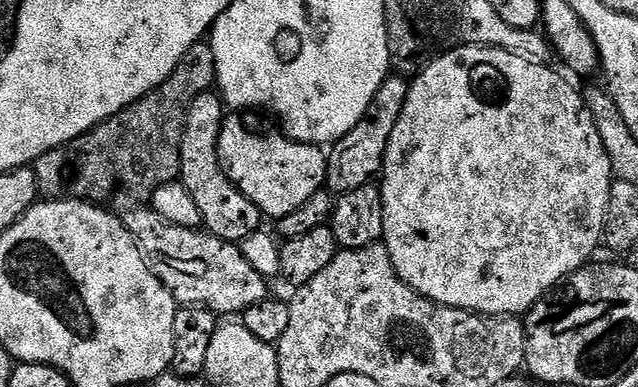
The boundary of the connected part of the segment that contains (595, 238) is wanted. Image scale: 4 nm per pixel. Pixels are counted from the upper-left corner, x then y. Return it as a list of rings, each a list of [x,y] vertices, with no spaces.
[[[463,47],[456,48],[453,52],[445,51],[435,57],[419,73],[421,76],[416,81],[411,81],[402,114],[386,146],[382,179],[378,184],[384,207],[382,243],[387,246],[392,265],[400,279],[405,280],[425,300],[432,300],[441,308],[460,308],[464,312],[475,312],[485,318],[520,318],[553,288],[595,257],[592,255],[595,254],[596,247],[601,247],[604,238],[604,219],[614,179],[612,167],[606,154],[606,146],[602,146],[596,119],[584,105],[579,87],[576,89],[566,77],[559,76],[554,67],[537,63],[527,56],[502,48]]]

